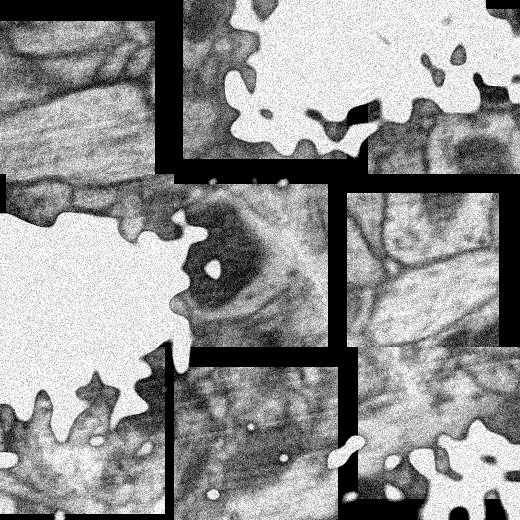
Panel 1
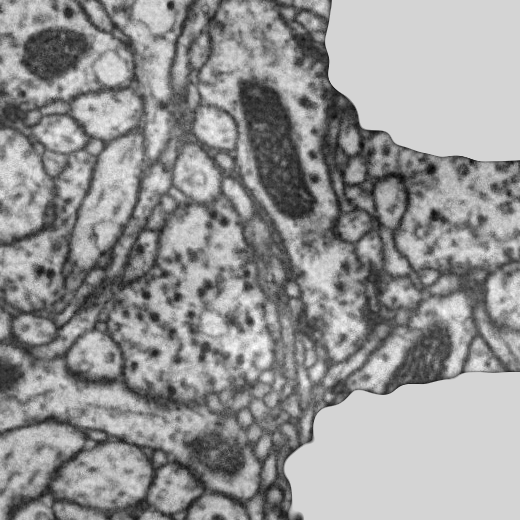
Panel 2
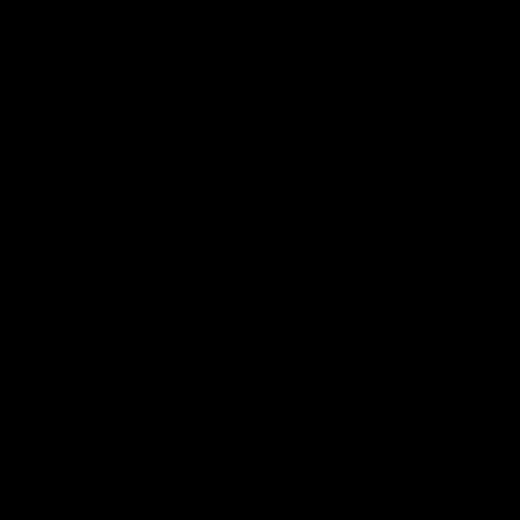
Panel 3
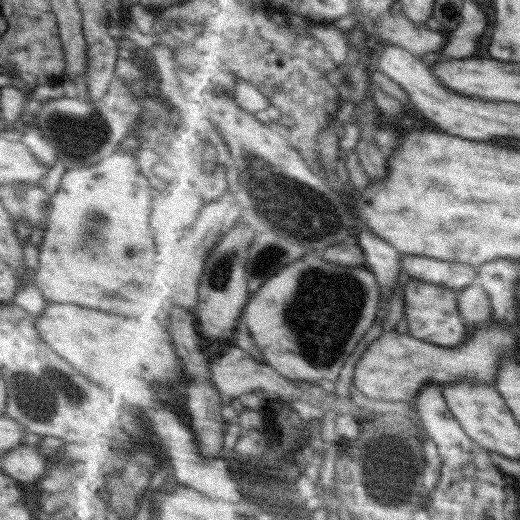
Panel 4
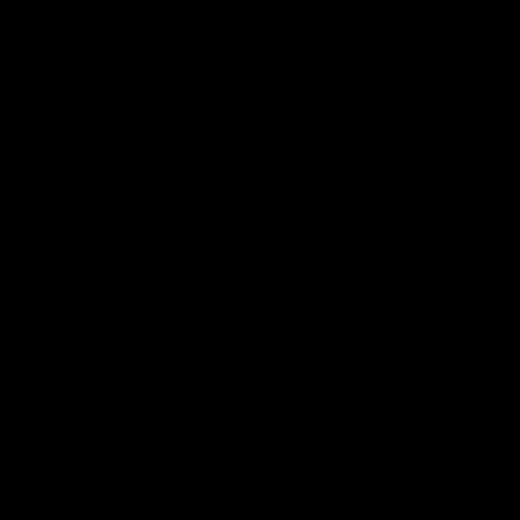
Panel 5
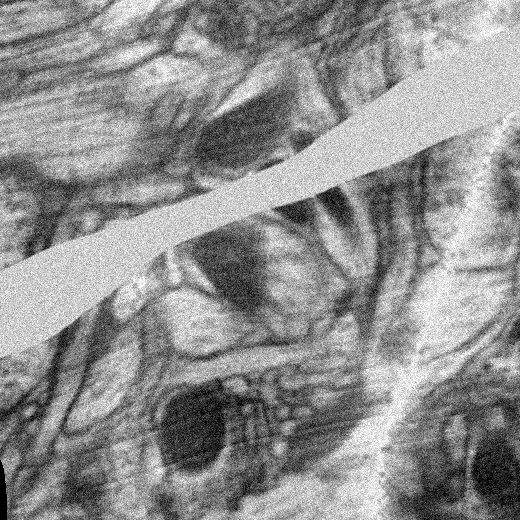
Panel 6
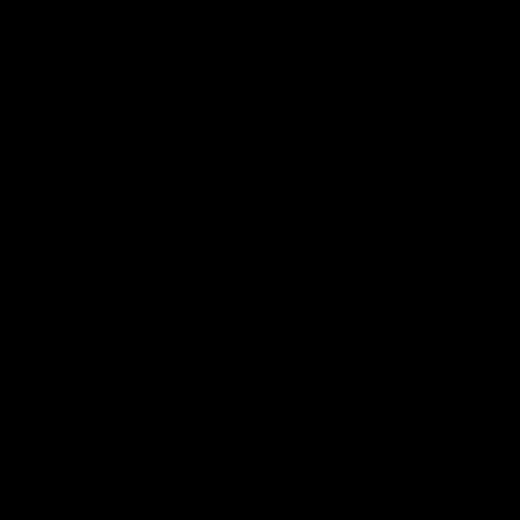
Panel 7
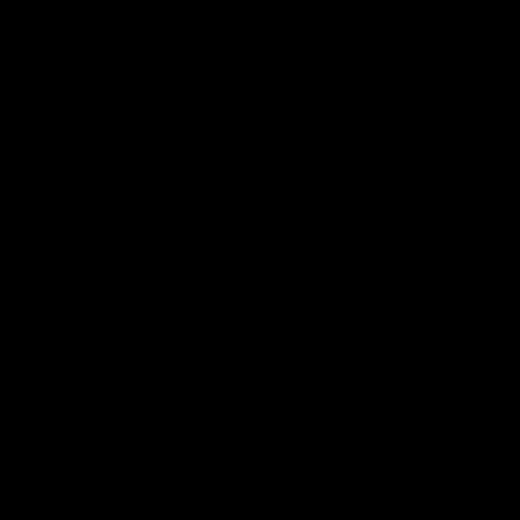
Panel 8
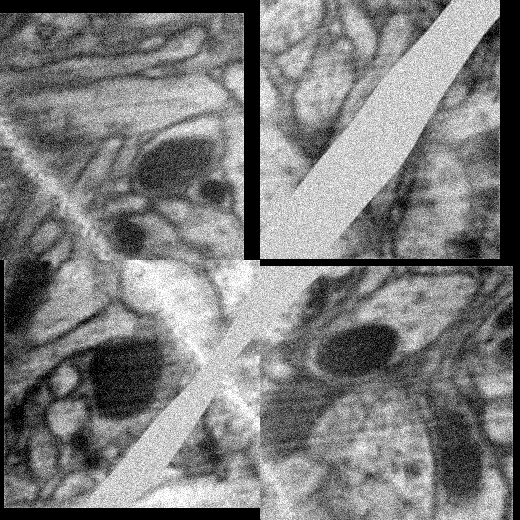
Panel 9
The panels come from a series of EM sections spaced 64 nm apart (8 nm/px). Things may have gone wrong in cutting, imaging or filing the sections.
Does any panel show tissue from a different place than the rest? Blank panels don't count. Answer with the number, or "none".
2

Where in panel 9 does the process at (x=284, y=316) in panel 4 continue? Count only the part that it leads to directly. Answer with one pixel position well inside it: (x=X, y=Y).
(x=145, y=249)

